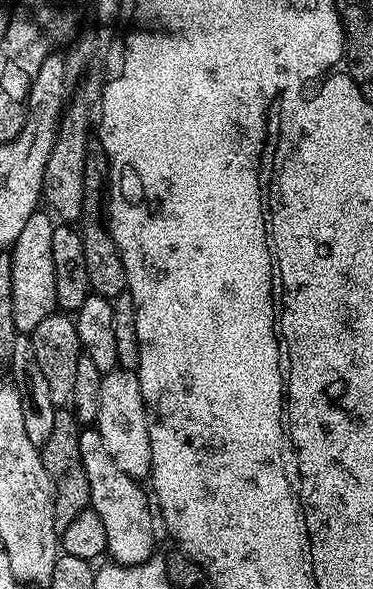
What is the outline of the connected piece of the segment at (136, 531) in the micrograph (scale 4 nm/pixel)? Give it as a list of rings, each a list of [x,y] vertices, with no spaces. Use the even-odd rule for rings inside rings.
[[[97,428],[79,429],[80,460],[84,460],[84,476],[88,476],[90,489],[89,509],[104,520],[104,532],[108,532],[106,554],[119,566],[135,566],[144,564],[155,557],[154,550],[154,518],[150,515],[152,502],[147,491],[141,490],[139,479],[128,476],[116,465],[116,460],[108,456],[108,448],[104,448],[104,440],[100,440]]]

